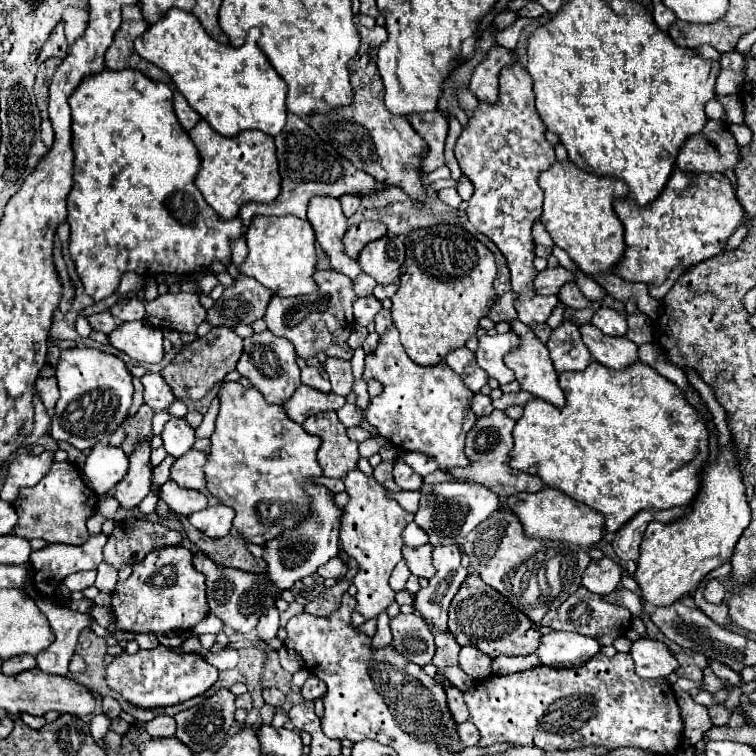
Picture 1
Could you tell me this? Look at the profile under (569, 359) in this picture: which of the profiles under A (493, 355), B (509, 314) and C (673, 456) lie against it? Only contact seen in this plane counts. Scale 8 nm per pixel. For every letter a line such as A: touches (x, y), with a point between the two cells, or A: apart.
A: apart
B: apart
C: touches (575, 370)

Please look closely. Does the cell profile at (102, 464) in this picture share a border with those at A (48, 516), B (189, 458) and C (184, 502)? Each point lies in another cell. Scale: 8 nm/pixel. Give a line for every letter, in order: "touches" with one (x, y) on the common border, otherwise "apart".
A: touches (87, 483)
B: apart
C: apart

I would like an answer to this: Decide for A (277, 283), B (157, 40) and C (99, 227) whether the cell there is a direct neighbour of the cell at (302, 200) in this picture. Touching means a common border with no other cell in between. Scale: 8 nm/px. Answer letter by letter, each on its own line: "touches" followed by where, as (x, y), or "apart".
A: touches (275, 216)
B: touches (284, 125)
C: touches (241, 222)

